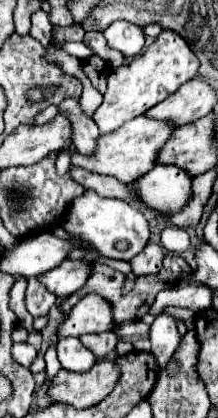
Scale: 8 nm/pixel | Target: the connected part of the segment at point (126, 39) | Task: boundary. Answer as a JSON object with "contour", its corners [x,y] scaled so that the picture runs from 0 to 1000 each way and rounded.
{"contour":[[[537,50],[509,55],[482,74],[472,89],[491,98],[491,108],[546,127],[564,127],[564,136],[619,136],[647,127],[665,89],[656,89],[656,69],[610,60],[610,55],[573,55],[573,50]]]}

